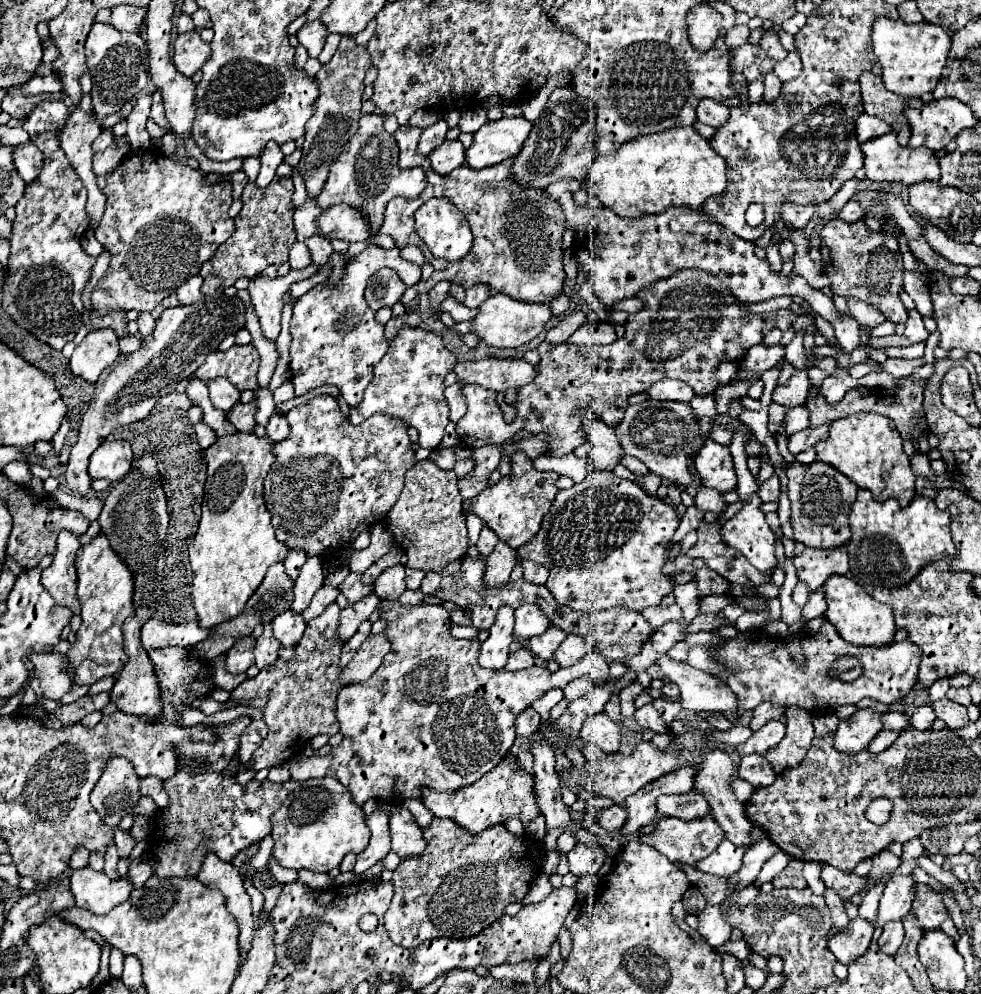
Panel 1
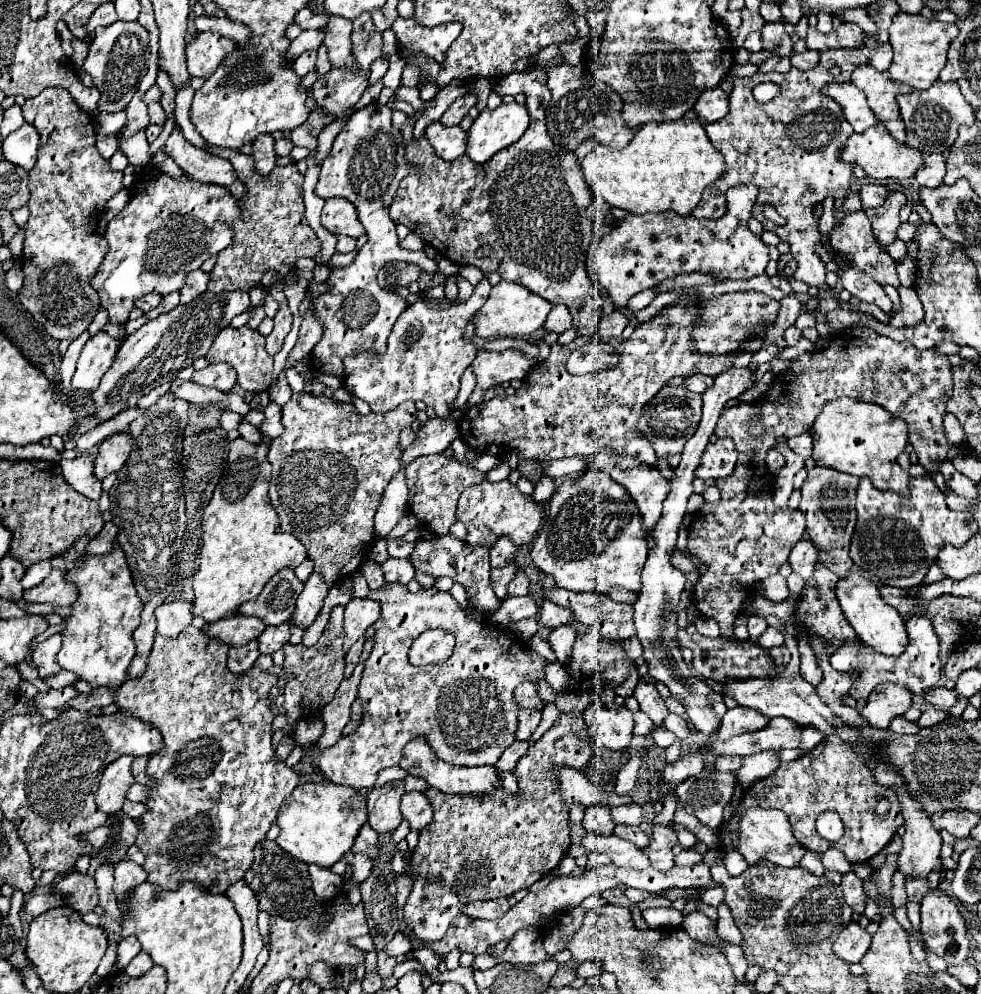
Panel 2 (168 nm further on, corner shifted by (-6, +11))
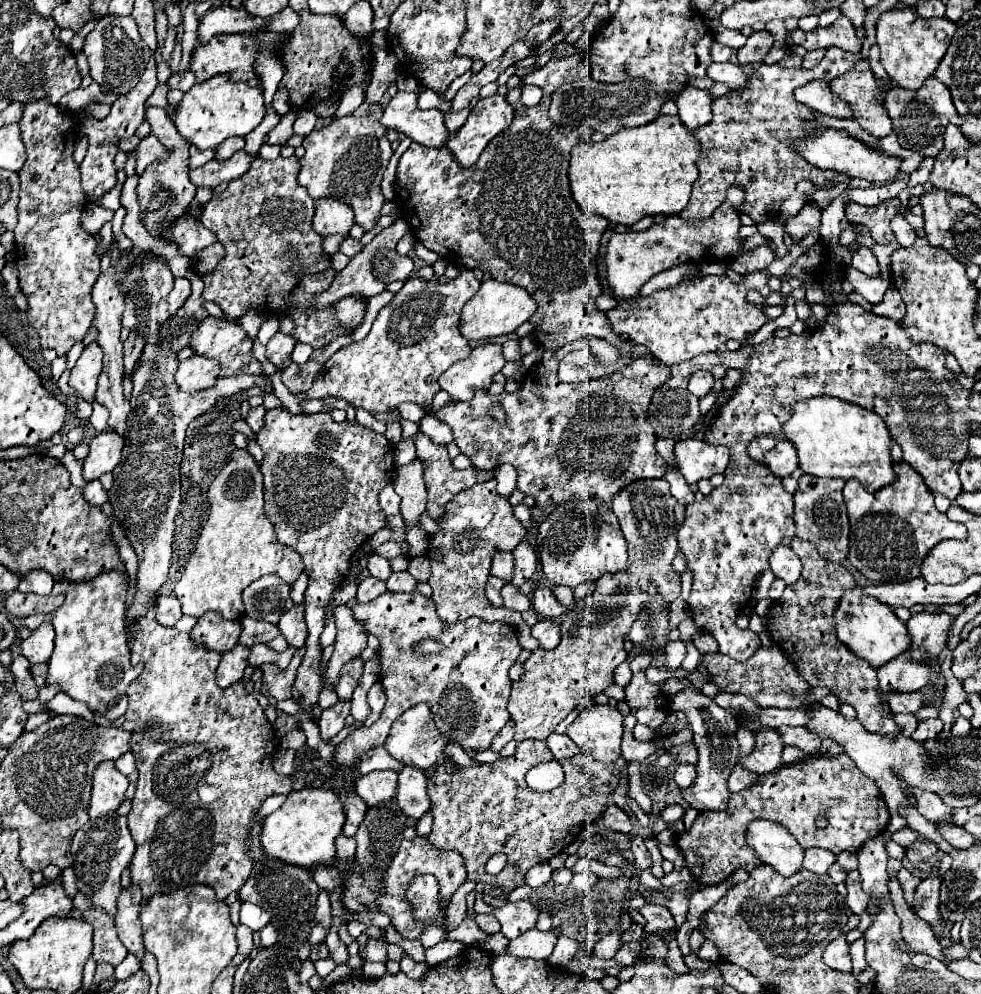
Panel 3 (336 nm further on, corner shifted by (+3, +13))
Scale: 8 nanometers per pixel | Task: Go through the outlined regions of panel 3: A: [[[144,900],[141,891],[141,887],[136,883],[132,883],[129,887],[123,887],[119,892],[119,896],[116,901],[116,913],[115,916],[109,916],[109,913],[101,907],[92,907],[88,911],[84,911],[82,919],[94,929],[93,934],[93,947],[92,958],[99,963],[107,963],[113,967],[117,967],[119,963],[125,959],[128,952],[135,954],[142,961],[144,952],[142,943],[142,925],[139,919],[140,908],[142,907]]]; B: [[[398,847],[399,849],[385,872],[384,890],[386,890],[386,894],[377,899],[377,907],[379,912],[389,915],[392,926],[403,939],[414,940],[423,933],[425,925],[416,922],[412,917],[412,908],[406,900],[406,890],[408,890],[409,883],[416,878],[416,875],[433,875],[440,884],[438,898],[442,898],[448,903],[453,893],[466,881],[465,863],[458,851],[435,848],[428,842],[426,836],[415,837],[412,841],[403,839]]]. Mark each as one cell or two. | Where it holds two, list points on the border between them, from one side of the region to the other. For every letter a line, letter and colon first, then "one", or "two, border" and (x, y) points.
A: two, border (114, 916), (113, 926), (120, 942), (128, 951)
B: one

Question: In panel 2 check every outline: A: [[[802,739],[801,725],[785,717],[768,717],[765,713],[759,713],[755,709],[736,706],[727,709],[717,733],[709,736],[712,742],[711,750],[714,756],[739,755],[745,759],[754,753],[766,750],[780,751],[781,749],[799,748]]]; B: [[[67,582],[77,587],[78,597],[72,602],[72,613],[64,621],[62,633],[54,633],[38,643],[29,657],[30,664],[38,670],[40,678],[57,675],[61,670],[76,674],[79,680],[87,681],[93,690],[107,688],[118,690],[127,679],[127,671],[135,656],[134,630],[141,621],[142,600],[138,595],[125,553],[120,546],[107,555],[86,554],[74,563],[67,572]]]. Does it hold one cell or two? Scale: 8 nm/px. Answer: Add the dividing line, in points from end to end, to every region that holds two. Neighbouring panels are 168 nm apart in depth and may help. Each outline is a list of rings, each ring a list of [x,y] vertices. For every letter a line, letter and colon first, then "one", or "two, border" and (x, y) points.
A: two, border (771, 718), (760, 730), (745, 732), (712, 742)
B: two, border (61, 634), (62, 644), (55, 656), (56, 664), (61, 669)

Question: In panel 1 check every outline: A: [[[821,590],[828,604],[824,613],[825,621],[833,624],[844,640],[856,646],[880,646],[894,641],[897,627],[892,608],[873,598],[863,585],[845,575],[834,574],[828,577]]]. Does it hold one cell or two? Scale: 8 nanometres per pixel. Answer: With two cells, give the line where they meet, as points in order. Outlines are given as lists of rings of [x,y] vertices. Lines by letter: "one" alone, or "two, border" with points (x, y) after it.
A: one

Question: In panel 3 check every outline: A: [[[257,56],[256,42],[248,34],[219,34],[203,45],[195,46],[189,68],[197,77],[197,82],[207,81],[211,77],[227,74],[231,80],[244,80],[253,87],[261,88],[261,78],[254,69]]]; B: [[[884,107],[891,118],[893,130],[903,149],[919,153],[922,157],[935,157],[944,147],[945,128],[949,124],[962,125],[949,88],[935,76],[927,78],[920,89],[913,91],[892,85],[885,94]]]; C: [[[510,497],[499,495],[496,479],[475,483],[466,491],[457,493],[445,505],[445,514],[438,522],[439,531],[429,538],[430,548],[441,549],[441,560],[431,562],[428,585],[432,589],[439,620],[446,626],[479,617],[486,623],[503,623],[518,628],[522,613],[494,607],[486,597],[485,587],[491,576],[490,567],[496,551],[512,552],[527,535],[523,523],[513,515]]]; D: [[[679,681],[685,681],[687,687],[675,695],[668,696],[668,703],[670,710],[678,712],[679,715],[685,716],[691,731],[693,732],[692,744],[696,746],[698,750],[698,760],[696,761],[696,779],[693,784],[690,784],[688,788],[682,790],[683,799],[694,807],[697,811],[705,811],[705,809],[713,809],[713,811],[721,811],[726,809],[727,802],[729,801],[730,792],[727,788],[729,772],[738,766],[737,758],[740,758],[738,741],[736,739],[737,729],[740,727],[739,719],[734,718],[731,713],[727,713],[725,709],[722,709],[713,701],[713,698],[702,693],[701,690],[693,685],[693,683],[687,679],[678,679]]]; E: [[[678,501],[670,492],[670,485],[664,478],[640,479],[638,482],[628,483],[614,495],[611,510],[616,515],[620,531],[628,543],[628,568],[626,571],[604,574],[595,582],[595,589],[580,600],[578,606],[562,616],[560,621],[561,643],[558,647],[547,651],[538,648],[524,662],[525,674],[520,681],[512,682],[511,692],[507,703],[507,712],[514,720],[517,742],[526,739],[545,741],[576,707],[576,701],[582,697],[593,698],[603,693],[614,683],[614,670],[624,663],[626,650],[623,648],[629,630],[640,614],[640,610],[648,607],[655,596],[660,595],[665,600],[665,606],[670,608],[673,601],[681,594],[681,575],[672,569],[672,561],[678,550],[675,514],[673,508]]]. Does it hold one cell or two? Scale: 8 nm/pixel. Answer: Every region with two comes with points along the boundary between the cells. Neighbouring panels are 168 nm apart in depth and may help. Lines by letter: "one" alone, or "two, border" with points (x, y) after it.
A: one
B: one
C: one
D: one
E: one

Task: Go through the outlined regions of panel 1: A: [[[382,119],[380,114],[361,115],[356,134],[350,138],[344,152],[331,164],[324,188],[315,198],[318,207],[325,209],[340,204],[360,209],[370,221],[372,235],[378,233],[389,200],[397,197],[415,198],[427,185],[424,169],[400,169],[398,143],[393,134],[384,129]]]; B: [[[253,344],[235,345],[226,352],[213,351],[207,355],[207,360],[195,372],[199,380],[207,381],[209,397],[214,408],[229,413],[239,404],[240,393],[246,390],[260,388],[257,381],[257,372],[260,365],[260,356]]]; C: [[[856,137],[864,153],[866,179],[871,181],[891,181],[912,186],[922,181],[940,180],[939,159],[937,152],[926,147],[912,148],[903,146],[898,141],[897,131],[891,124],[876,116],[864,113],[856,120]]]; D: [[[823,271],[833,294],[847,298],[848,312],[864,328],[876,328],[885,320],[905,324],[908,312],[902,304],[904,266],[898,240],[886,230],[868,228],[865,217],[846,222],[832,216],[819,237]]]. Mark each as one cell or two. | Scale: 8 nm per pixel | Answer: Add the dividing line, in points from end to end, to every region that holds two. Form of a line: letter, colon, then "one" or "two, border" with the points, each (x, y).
A: one
B: two, border (207, 381), (223, 376), (240, 392)
C: two, border (892, 131), (887, 131), (878, 137), (860, 144)
D: two, border (847, 299), (855, 297), (869, 303), (886, 319)

